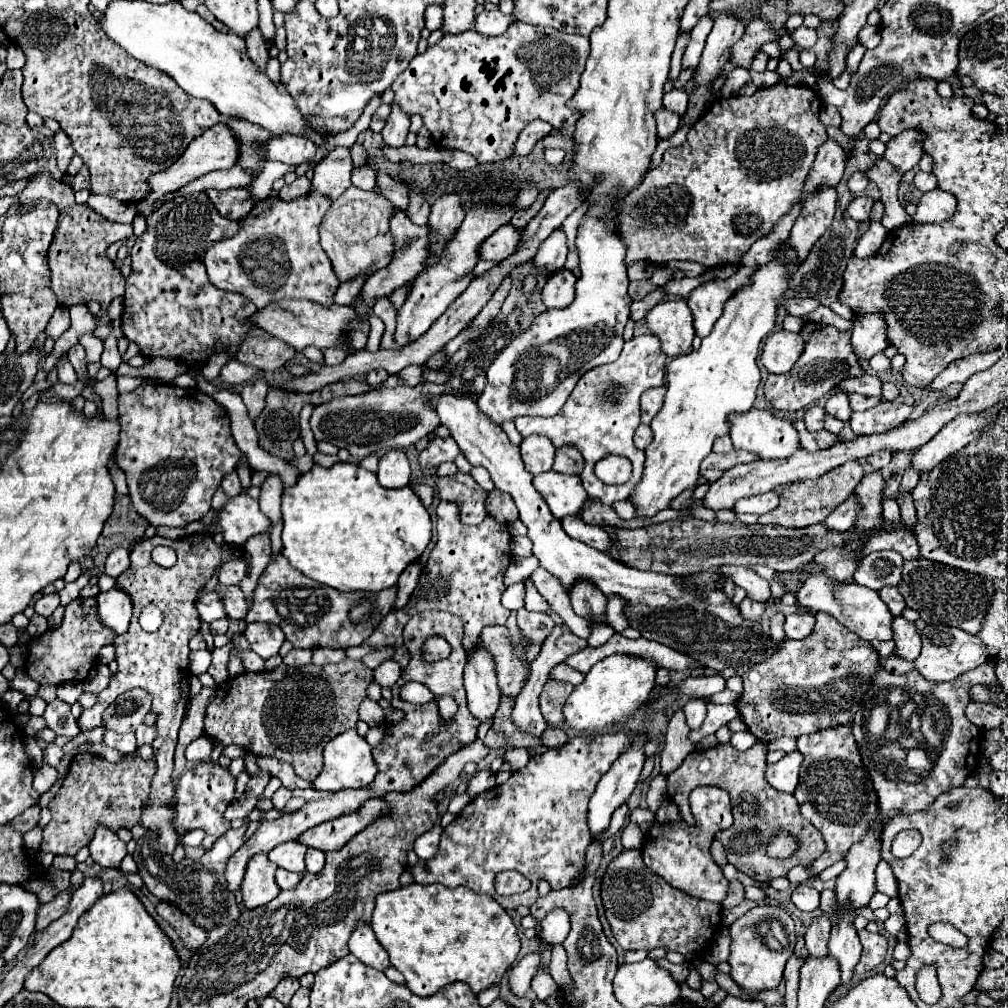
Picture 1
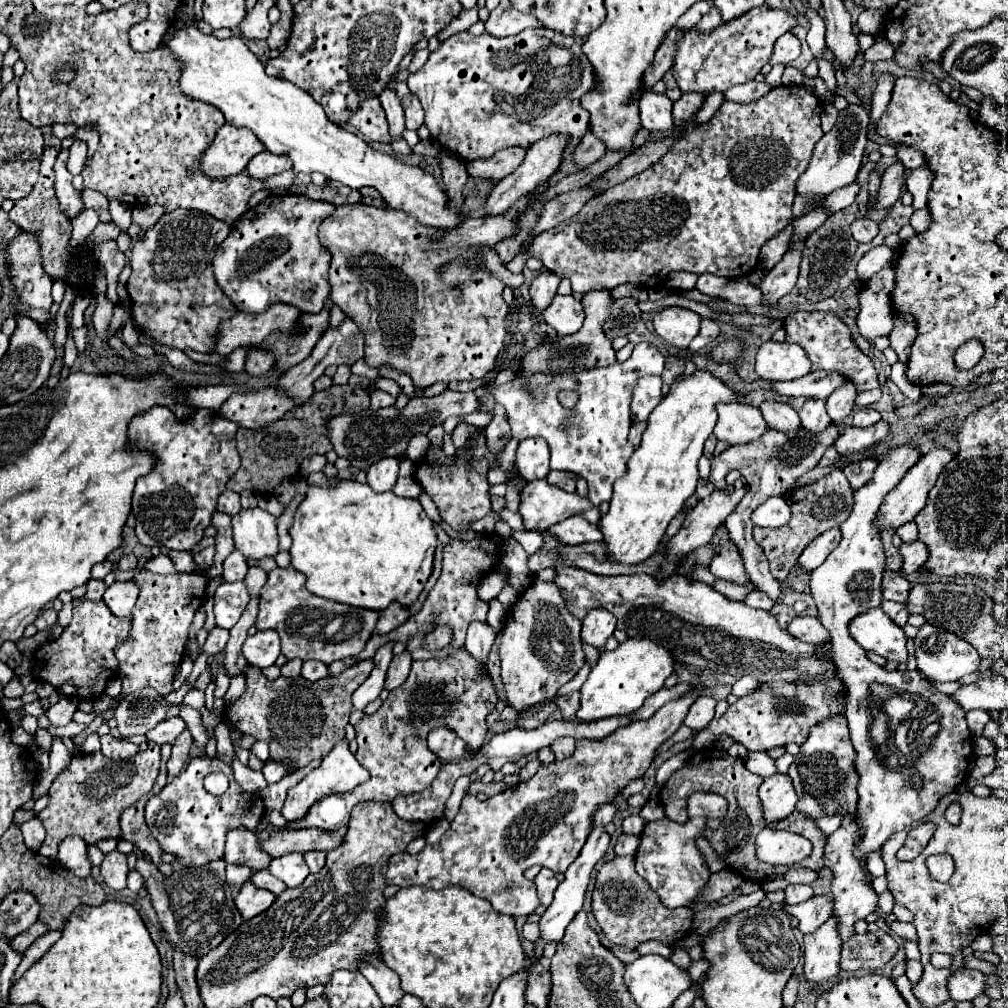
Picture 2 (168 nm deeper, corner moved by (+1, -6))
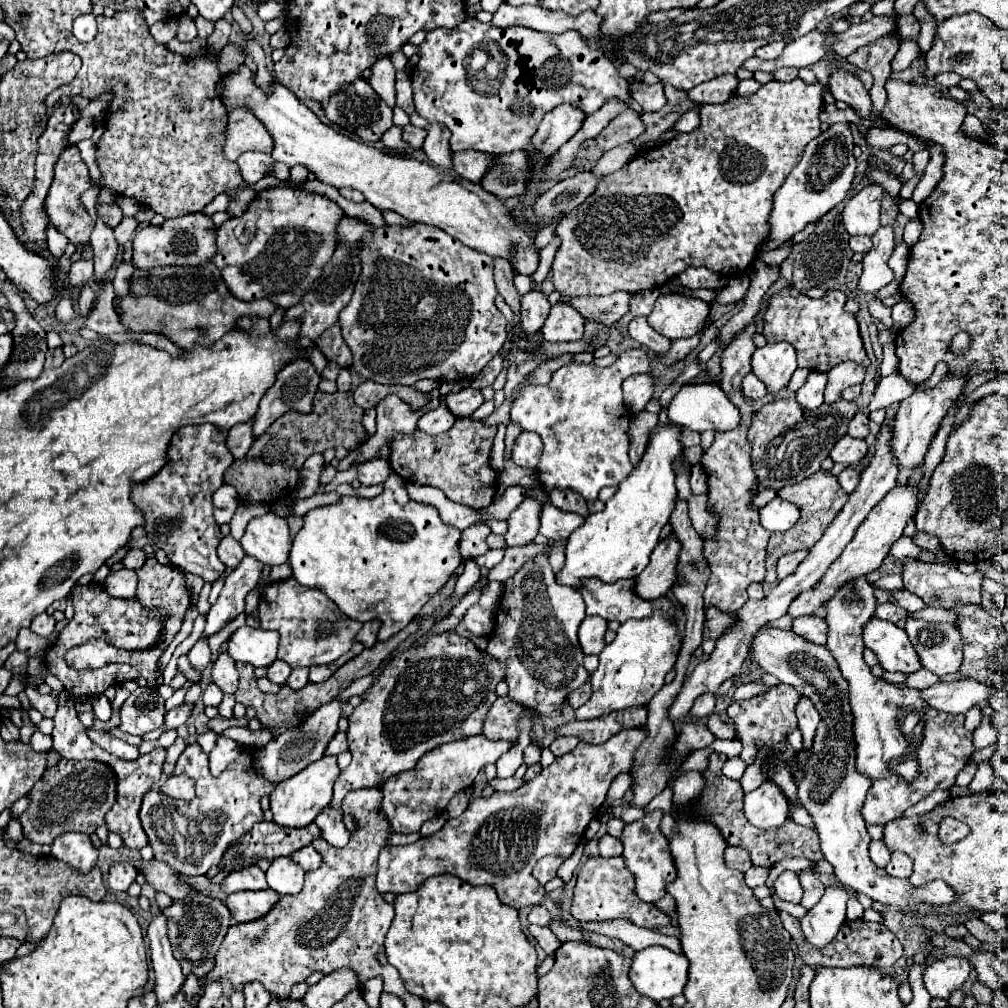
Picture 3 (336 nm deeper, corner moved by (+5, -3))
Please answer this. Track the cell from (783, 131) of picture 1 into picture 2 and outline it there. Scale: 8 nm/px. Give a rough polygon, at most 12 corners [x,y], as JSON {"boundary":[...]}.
{"boundary":[[820,99],[724,101],[532,241],[572,291],[744,277]]}

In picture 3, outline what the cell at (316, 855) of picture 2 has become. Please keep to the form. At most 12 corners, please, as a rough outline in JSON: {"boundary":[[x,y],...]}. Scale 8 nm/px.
{"boundary":[[312,844],[292,856],[306,872],[322,862]]}

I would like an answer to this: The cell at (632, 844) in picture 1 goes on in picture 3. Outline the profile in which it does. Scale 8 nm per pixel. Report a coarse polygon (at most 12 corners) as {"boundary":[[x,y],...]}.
{"boundary":[[610,834],[600,838],[600,856],[622,856],[624,844]]}

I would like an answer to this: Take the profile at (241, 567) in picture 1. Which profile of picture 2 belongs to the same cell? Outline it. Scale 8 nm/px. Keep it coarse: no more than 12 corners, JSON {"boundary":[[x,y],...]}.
{"boundary":[[240,551],[224,561],[224,581],[242,581],[248,563]]}

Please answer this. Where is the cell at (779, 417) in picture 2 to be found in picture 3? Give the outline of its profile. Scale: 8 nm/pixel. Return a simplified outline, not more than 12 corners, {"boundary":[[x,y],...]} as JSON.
{"boundary":[[752,372],[744,378],[742,390],[748,400],[768,394]]}

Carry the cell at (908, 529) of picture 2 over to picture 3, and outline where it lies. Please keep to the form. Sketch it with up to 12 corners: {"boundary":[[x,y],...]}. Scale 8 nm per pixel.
{"boundary":[[904,558],[904,588],[926,606],[980,604],[984,572]]}

